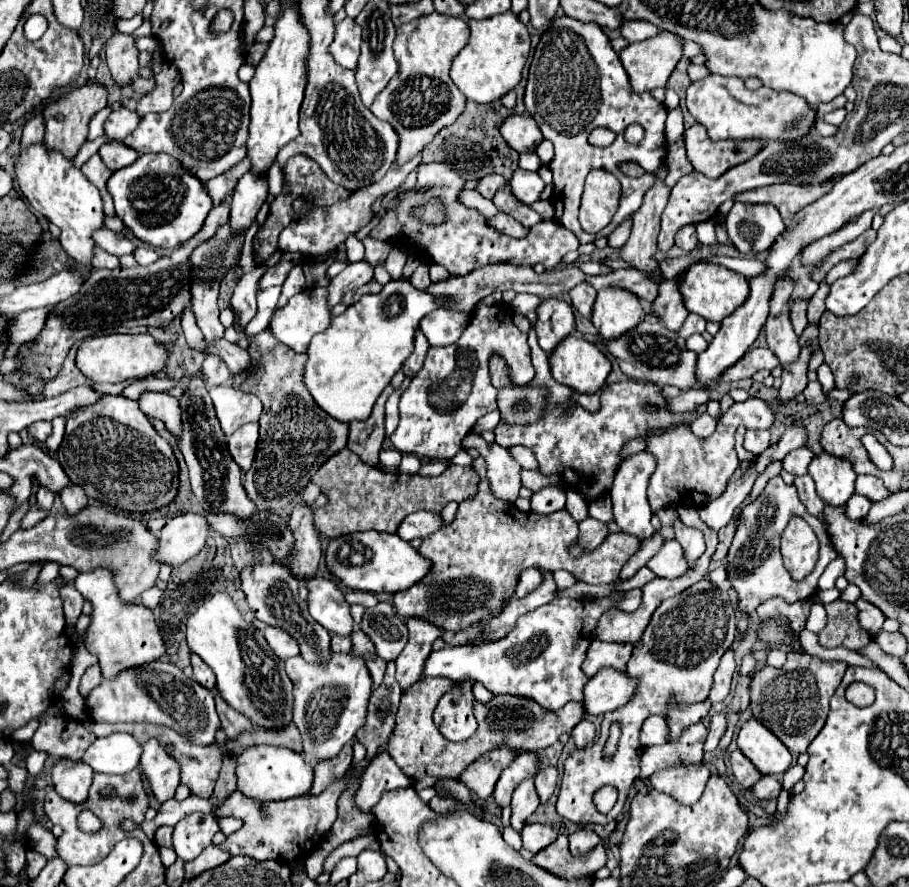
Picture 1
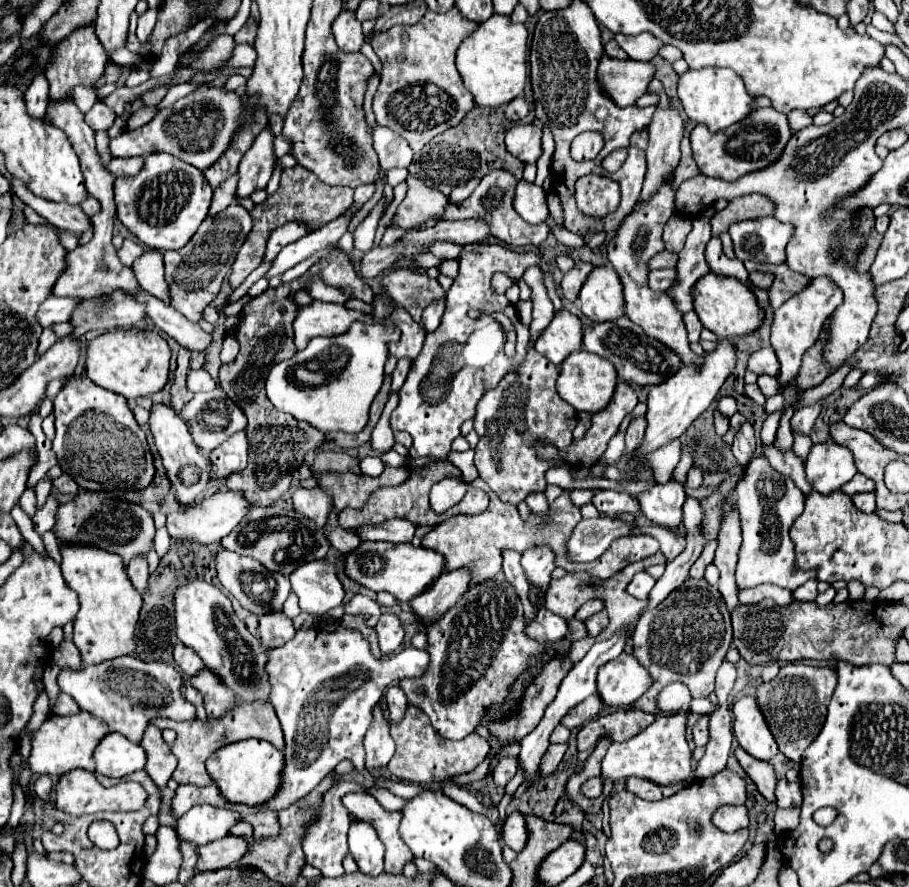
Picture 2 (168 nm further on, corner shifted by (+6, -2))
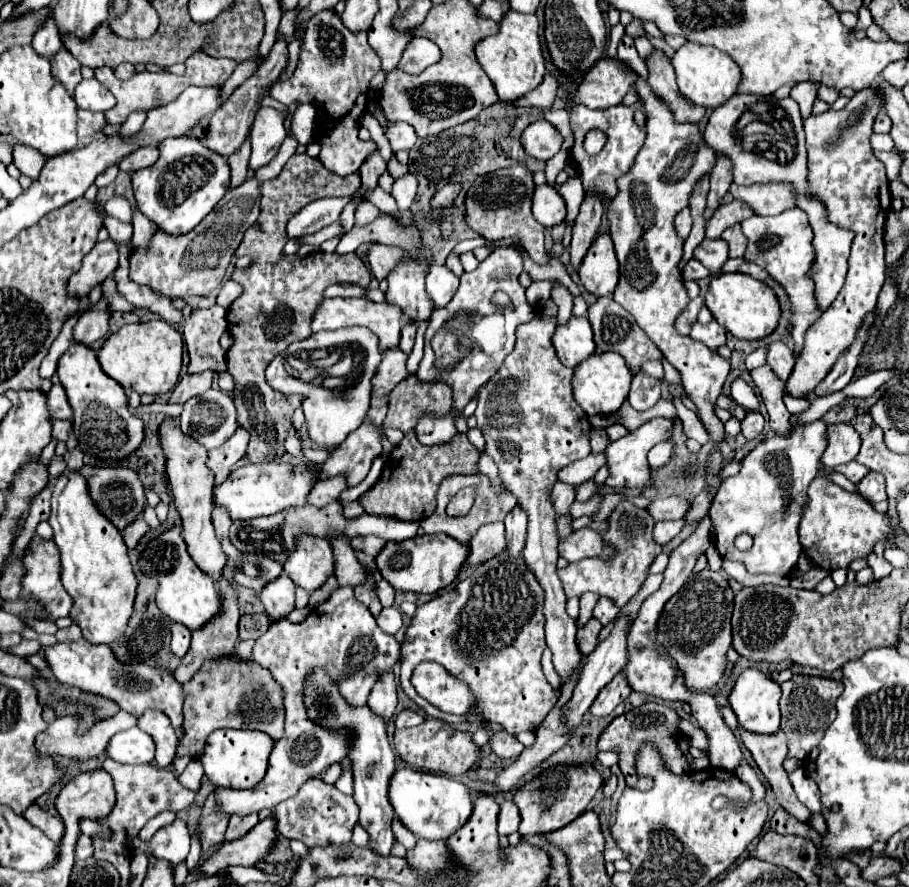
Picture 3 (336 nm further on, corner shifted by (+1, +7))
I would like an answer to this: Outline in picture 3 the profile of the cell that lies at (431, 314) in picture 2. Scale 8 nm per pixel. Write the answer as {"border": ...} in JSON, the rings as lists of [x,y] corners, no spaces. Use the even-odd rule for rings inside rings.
{"border":[[[434,264],[428,272],[428,278],[426,278],[426,290],[428,290],[428,296],[434,300],[434,306],[446,306],[452,296],[456,294],[458,290],[458,276],[454,276],[452,270],[448,270],[446,266],[438,266]]]}

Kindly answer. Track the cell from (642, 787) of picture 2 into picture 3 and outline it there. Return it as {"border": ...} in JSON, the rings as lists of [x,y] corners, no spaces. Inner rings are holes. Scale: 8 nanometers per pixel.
{"border":[[[648,702],[648,704],[642,704],[638,706],[636,710],[630,710],[622,716],[618,716],[600,736],[598,740],[598,748],[600,750],[616,750],[620,754],[620,760],[618,760],[618,766],[626,778],[626,786],[632,786],[636,790],[650,790],[652,788],[652,780],[650,778],[636,778],[636,770],[634,770],[634,760],[636,760],[636,748],[640,744],[645,744],[646,740],[654,743],[655,746],[660,748],[666,764],[672,768],[674,774],[684,774],[688,772],[688,760],[684,758],[684,754],[680,752],[680,748],[677,743],[676,734],[678,734],[678,724],[680,724],[680,716],[668,708],[668,706],[662,706],[662,704],[654,704],[654,702]]]}

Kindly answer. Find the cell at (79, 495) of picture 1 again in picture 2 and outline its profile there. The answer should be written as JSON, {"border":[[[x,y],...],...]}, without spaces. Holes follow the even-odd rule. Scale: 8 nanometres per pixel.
{"border":[[[61,475],[59,479],[55,479],[53,487],[57,489],[57,493],[63,493],[63,495],[77,495],[79,493],[77,483],[69,475]]]}

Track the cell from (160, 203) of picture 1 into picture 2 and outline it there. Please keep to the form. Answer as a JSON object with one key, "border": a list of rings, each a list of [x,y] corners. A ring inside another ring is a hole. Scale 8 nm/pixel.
{"border":[[[153,153],[145,159],[143,169],[135,177],[115,179],[117,219],[147,247],[167,251],[181,249],[195,235],[211,205],[213,189],[203,173],[189,163],[167,153]]]}

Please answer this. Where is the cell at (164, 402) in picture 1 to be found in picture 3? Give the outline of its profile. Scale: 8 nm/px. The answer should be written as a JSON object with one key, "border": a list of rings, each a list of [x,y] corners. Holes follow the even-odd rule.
{"border":[[[166,420],[160,428],[160,438],[162,438],[164,454],[166,454],[166,472],[168,472],[168,478],[170,478],[170,488],[172,488],[172,494],[174,494],[176,508],[182,516],[184,542],[188,546],[188,554],[204,574],[208,574],[214,582],[218,582],[228,558],[222,552],[220,542],[214,534],[214,526],[210,522],[214,476],[206,466],[206,450],[196,440],[192,440],[186,434],[180,432],[178,420]]]}

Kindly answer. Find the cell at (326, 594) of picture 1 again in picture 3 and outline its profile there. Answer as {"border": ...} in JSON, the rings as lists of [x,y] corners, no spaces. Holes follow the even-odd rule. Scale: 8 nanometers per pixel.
{"border":[[[300,534],[296,538],[296,550],[282,564],[284,574],[306,592],[320,588],[328,576],[334,574],[332,568],[332,548],[326,538],[316,538],[312,534]]]}

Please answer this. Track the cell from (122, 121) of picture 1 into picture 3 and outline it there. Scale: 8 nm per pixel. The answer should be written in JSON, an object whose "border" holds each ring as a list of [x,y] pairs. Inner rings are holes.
{"border":[[[96,78],[80,80],[80,84],[74,90],[74,100],[80,108],[92,110],[92,112],[106,112],[116,104],[116,98],[110,90],[106,90]]]}

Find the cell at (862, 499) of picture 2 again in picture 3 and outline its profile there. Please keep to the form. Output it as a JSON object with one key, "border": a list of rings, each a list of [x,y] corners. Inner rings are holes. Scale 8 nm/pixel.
{"border":[[[868,472],[860,484],[858,484],[862,496],[874,504],[874,502],[880,502],[880,500],[886,500],[886,490],[884,490],[884,476],[880,472]]]}

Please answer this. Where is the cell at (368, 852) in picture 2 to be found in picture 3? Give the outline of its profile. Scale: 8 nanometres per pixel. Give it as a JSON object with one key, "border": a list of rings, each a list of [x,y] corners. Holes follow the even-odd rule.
{"border":[[[314,670],[310,674],[308,686],[304,690],[304,706],[308,708],[308,718],[320,722],[328,730],[340,730],[340,726],[344,726],[344,730],[352,728],[352,734],[356,734],[356,742],[352,742],[352,754],[348,754],[354,772],[352,798],[360,808],[360,824],[370,834],[370,848],[376,850],[378,854],[390,854],[394,842],[390,822],[394,818],[394,812],[388,800],[388,782],[396,770],[396,762],[394,762],[394,750],[388,742],[386,722],[378,714],[372,714],[368,706],[348,706],[348,702],[344,702],[338,686],[334,686],[326,670]]]}

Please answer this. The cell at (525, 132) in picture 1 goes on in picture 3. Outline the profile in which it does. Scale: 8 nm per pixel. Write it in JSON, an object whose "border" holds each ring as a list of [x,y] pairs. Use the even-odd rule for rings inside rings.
{"border":[[[538,120],[522,132],[524,150],[544,162],[560,152],[562,140],[562,134],[548,120]]]}

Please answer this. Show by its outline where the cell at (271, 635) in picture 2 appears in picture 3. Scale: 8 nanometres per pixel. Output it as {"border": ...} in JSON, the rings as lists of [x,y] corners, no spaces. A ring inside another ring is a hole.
{"border":[[[284,574],[264,586],[264,590],[260,592],[260,600],[266,608],[270,622],[278,622],[294,610],[294,588],[294,582]]]}

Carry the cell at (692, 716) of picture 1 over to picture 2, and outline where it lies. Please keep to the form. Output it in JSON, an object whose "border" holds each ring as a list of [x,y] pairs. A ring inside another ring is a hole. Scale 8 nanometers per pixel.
{"border":[[[671,683],[663,687],[663,691],[657,695],[657,707],[663,713],[669,715],[655,715],[655,721],[635,735],[629,741],[623,743],[611,743],[607,755],[601,761],[601,776],[587,780],[582,786],[582,793],[588,798],[596,798],[601,795],[604,779],[627,779],[627,777],[641,777],[655,785],[675,785],[675,783],[693,783],[695,771],[691,767],[691,749],[685,739],[687,733],[687,717],[691,707],[691,693],[683,683]]]}

